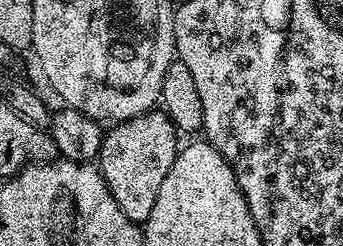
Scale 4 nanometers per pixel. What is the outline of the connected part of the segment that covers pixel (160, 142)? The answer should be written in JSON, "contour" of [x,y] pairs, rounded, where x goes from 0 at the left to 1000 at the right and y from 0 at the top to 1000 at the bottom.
{"contour":[[[446,439],[429,463],[405,463],[370,480],[364,496],[335,500],[300,549],[286,687],[332,813],[344,813],[344,846],[367,862],[379,898],[414,911],[437,878],[449,813],[472,764],[472,732],[484,732],[484,699],[496,699],[496,667],[507,667],[513,646],[513,561],[519,565],[513,508],[466,439]]]}

